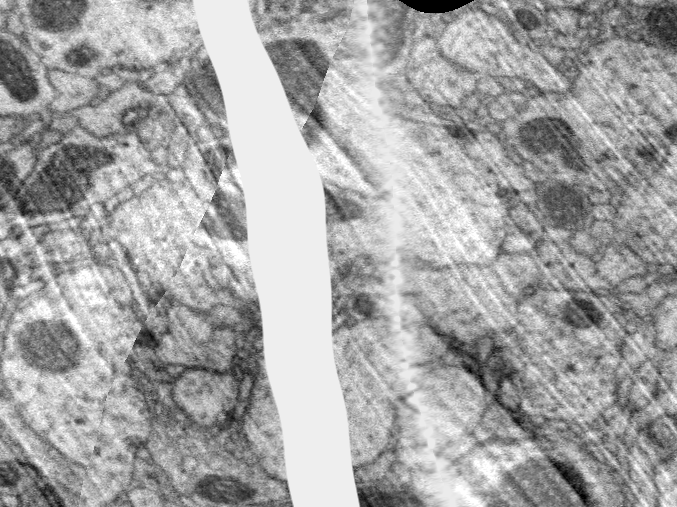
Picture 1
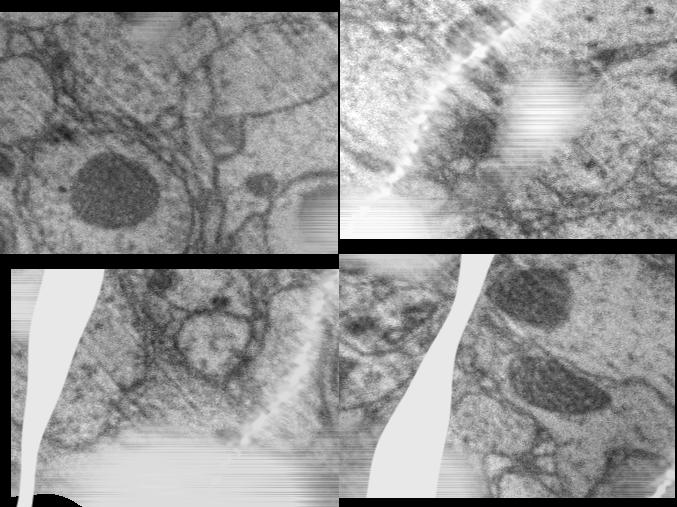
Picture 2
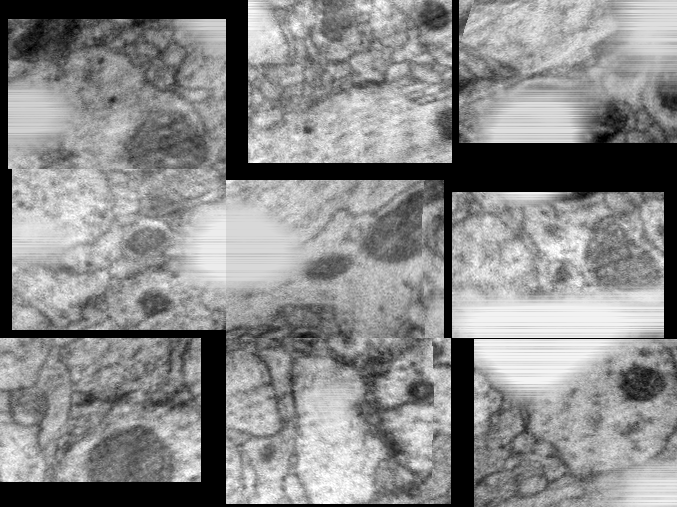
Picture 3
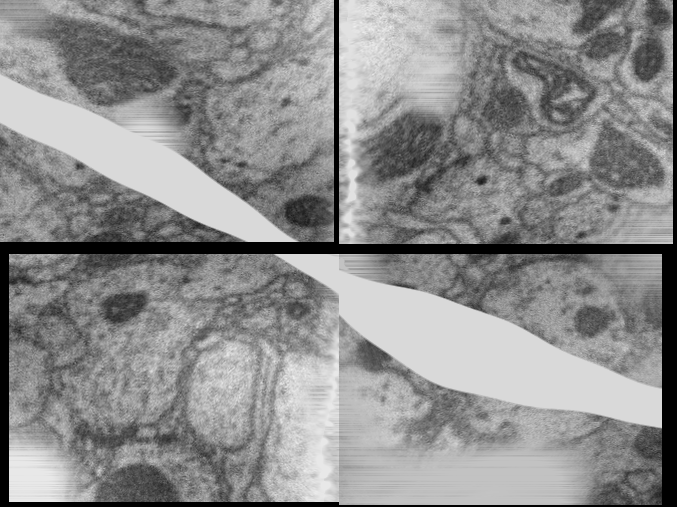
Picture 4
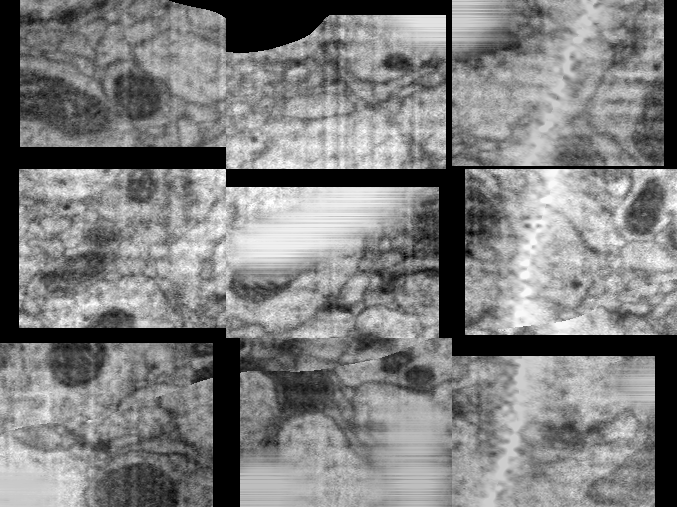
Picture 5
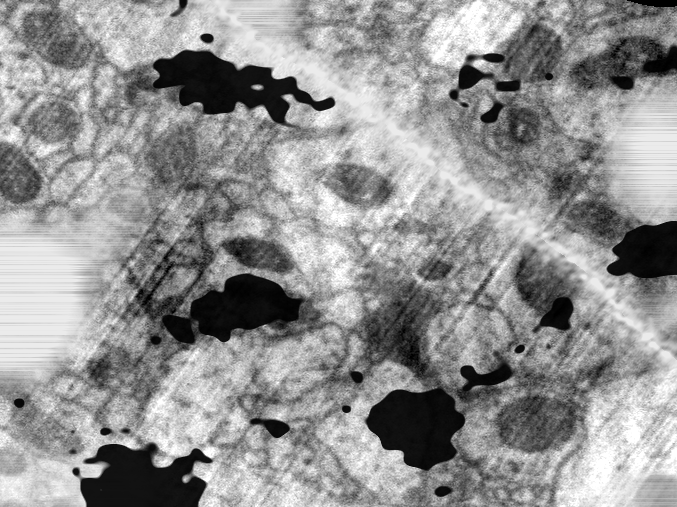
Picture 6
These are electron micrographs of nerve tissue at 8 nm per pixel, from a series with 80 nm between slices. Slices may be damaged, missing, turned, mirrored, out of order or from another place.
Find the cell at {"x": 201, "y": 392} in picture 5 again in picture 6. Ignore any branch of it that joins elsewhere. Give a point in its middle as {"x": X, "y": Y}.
{"x": 463, "y": 341}

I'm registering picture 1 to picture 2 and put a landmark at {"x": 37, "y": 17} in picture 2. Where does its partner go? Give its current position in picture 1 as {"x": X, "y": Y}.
{"x": 477, "y": 323}

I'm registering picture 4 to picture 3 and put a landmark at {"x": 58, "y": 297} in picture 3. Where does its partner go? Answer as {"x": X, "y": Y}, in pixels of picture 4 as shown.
{"x": 18, "y": 307}

